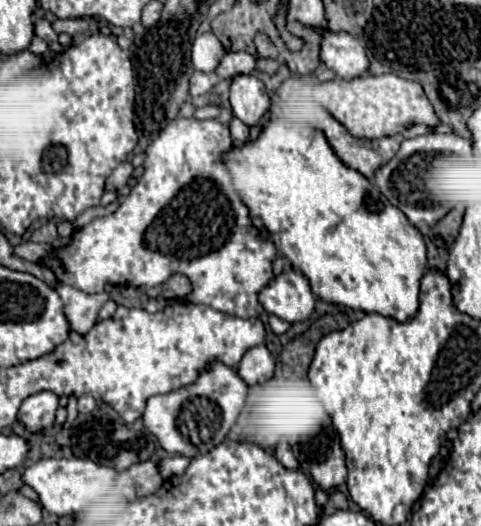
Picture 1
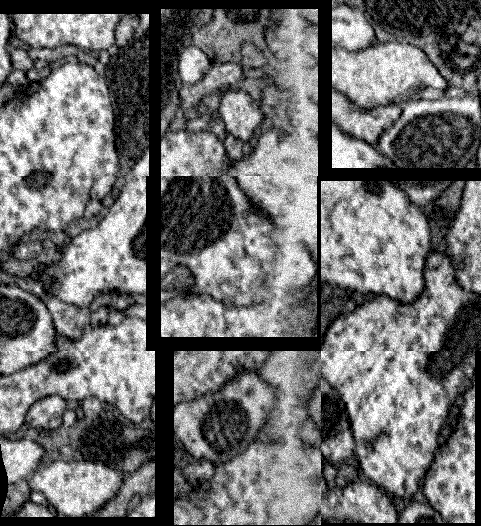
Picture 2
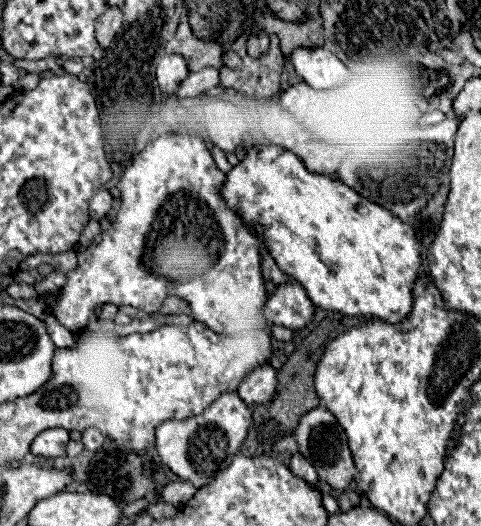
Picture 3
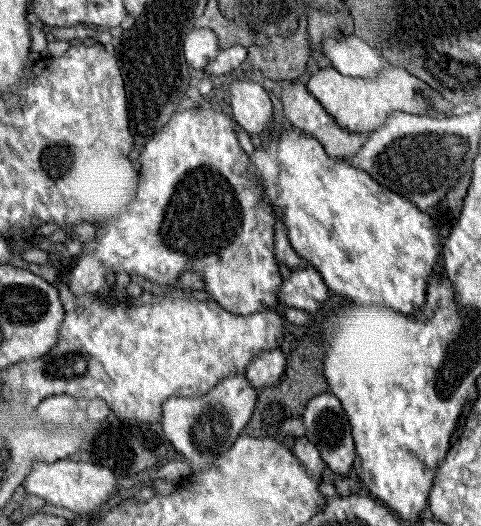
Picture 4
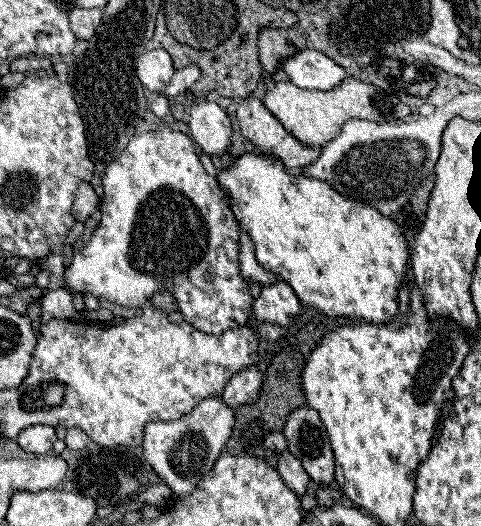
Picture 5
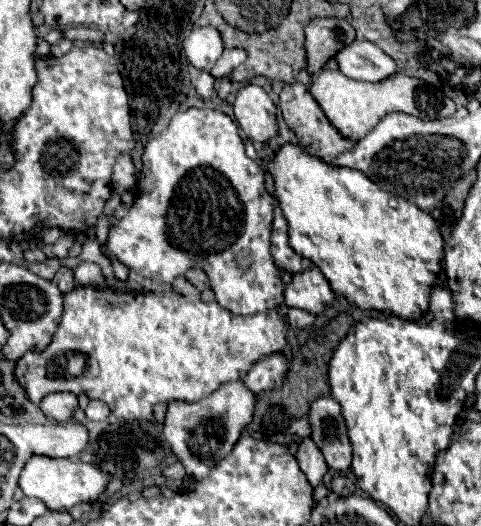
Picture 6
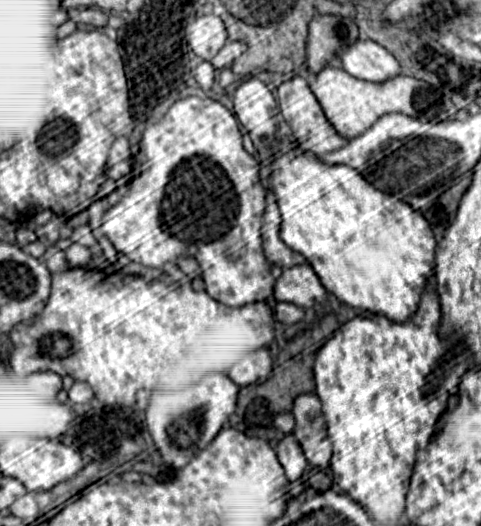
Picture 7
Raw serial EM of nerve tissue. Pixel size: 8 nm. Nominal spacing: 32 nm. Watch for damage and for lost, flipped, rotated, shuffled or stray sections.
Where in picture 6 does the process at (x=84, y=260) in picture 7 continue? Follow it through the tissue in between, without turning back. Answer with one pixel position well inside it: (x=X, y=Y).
(x=86, y=274)

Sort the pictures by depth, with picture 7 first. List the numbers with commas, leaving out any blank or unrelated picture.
7, 6, 5, 4, 3, 2, 1

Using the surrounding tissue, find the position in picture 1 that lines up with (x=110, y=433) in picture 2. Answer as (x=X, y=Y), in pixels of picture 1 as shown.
(x=102, y=433)

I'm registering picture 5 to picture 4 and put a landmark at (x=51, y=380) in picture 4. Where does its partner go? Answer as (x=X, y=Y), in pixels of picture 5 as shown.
(x=28, y=412)

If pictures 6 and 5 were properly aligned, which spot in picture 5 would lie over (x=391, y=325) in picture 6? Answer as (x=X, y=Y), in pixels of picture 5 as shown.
(x=363, y=333)

